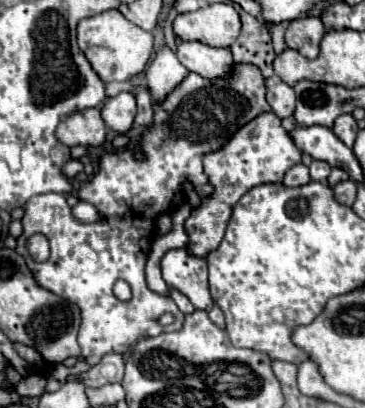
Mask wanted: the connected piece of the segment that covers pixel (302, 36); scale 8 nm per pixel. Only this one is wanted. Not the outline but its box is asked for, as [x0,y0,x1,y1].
[284,17,326,59]

